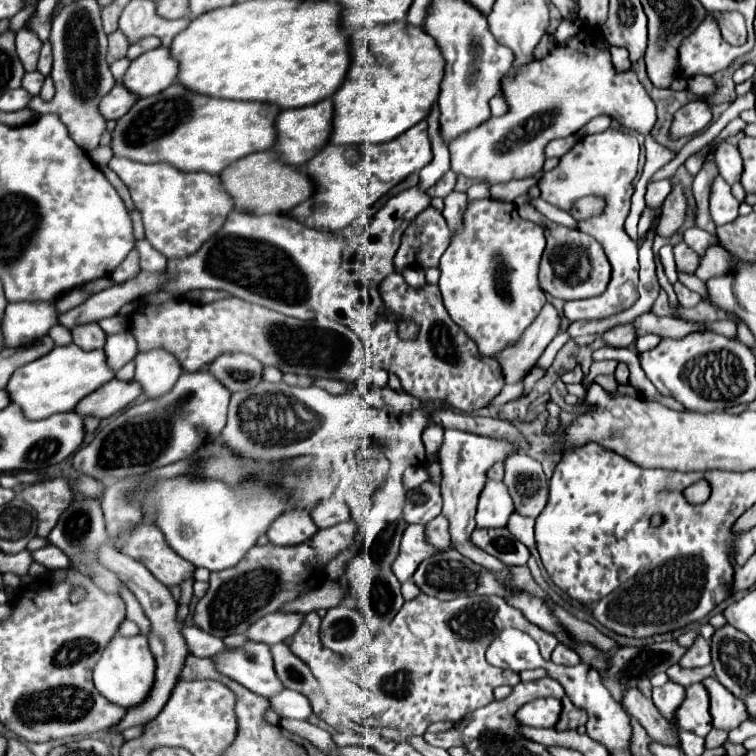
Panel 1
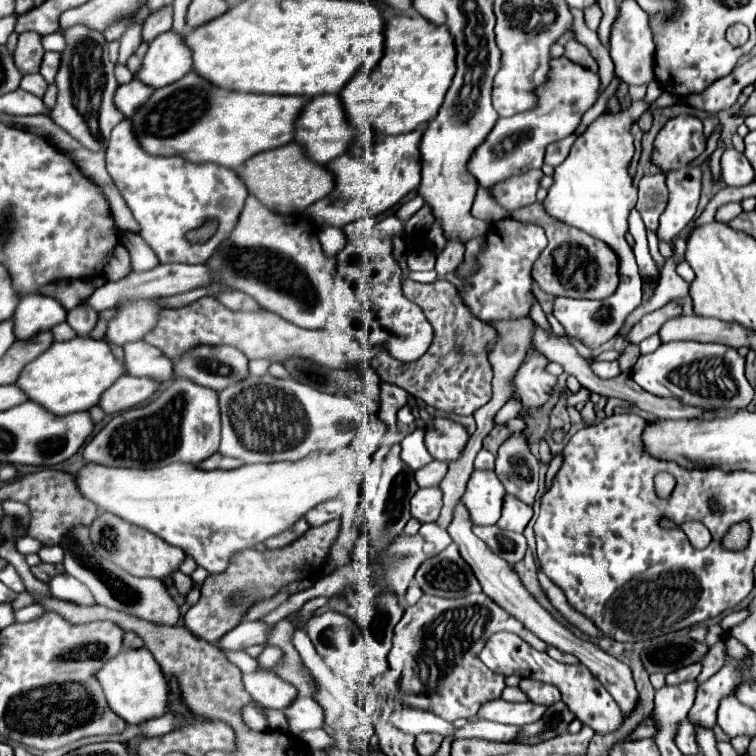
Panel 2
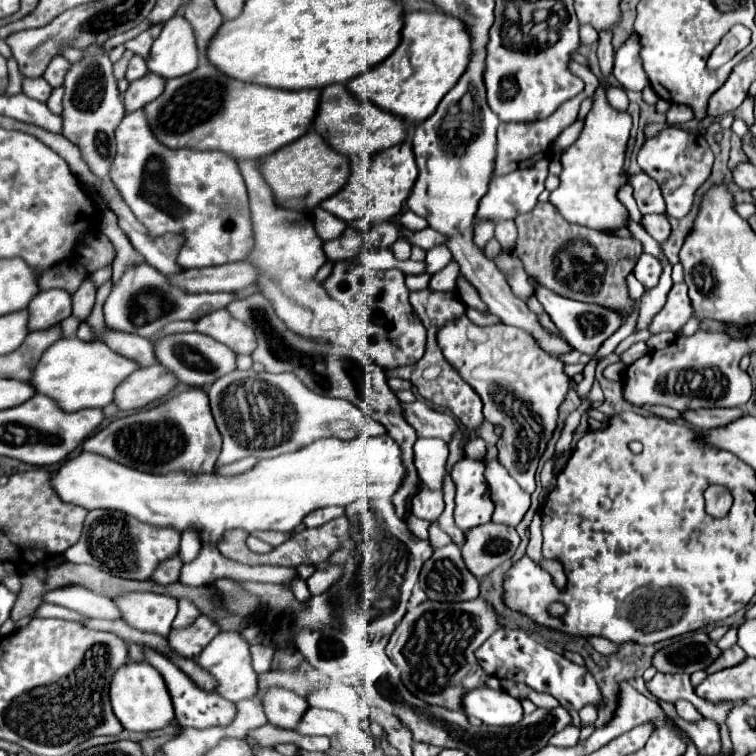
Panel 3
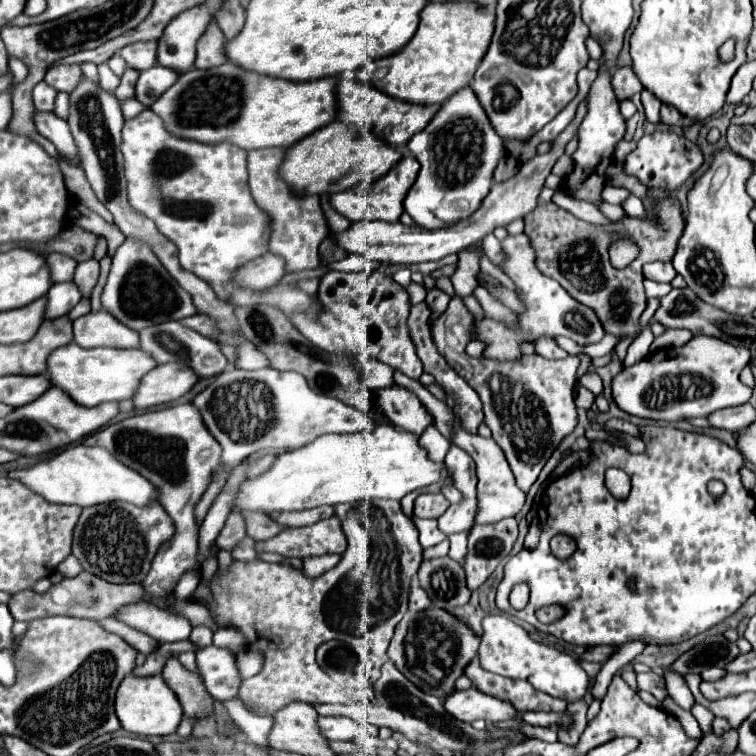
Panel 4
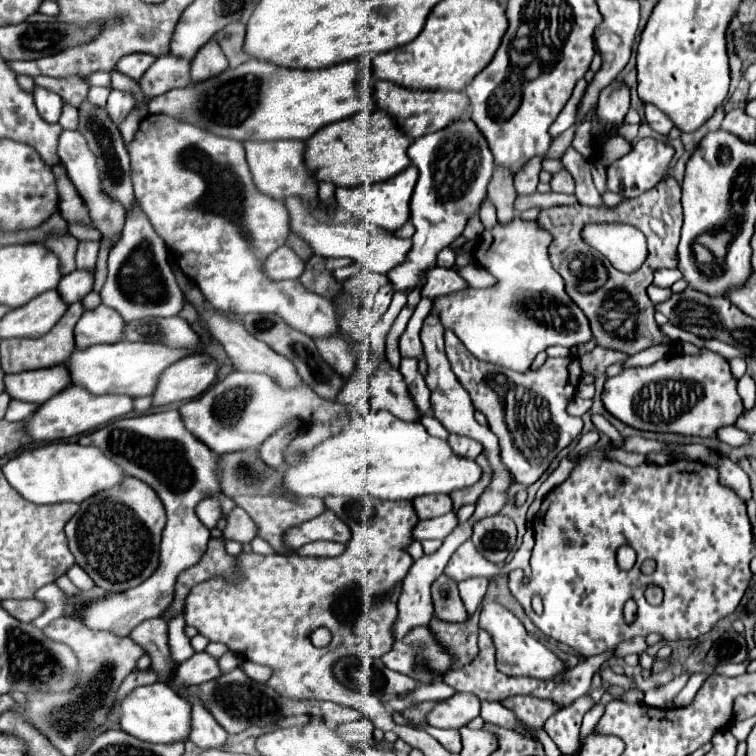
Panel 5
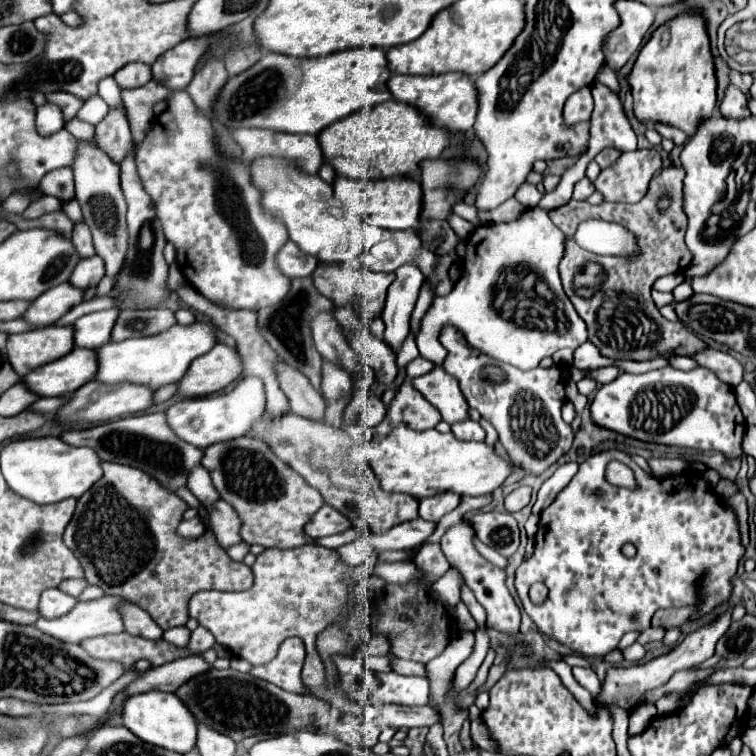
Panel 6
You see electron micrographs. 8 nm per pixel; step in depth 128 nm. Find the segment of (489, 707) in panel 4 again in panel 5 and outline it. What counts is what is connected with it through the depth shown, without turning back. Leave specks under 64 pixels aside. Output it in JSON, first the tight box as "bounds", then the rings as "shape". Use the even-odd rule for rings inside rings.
{"bounds":[428,692,480,728],"shape":[[[456,692],[452,698],[436,702],[428,712],[428,724],[436,728],[462,728],[476,716],[480,716],[480,698]]]}

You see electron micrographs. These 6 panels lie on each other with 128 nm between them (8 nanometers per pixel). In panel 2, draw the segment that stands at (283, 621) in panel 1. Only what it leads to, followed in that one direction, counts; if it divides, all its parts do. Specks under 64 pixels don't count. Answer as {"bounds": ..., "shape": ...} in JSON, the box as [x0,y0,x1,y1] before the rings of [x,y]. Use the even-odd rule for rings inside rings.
{"bounds":[218,620,272,650],"shape":[[[256,620],[256,622],[240,622],[238,628],[234,628],[232,632],[224,634],[224,638],[220,638],[218,648],[222,650],[244,650],[248,646],[254,644],[268,644],[268,636],[270,636],[272,626]]]}

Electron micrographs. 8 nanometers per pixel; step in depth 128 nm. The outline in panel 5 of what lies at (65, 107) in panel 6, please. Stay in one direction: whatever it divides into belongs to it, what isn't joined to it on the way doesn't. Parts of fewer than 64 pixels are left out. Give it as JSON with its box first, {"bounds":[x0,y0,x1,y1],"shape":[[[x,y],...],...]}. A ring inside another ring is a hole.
{"bounds":[34,76,90,106],"shape":[[[38,76],[34,78],[38,86],[44,86],[56,94],[60,94],[62,100],[68,100],[72,106],[80,106],[80,100],[86,98],[90,84],[82,80],[80,76],[70,76],[70,78],[48,78],[48,76]]]}

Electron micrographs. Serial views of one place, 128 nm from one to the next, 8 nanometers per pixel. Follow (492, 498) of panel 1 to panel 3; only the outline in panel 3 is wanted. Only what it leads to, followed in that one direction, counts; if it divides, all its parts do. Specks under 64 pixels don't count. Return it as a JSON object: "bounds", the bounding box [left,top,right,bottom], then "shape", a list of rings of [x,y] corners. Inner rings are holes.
{"bounds":[452,458,494,532],"shape":[[[462,458],[452,468],[452,480],[456,484],[456,510],[454,520],[462,532],[492,520],[494,506],[488,494],[488,482],[484,478],[486,466],[476,460]]]}

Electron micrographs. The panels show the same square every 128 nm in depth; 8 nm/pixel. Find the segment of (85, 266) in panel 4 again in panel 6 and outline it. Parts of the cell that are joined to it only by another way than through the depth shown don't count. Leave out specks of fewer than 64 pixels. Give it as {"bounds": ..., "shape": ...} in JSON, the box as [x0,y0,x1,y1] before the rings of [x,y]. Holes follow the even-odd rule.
{"bounds":[72,224,96,258],"shape":[[[74,224],[72,244],[74,244],[74,248],[76,248],[76,252],[78,252],[80,258],[92,258],[92,256],[96,256],[92,234],[90,234],[90,230],[88,230],[86,224]]]}

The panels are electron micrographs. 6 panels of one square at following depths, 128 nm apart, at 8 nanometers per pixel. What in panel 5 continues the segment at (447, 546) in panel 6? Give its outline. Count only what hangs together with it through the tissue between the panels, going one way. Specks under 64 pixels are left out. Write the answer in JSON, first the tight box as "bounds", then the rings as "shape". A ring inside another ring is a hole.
{"bounds":[480,602,568,680],"shape":[[[496,602],[484,604],[484,608],[480,612],[480,628],[492,636],[492,642],[496,646],[496,668],[502,674],[528,676],[528,678],[536,678],[536,680],[554,680],[554,678],[566,674],[566,670],[568,670],[566,664],[554,652],[550,652],[546,646],[542,646],[538,640],[534,640],[522,626],[522,622],[512,612],[508,612],[504,606],[500,606]]]}

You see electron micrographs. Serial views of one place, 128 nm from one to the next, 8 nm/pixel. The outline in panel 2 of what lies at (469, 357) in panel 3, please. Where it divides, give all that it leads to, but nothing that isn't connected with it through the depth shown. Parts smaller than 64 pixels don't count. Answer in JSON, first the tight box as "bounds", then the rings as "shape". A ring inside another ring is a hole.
{"bounds":[496,352,556,506],"shape":[[[530,352],[526,362],[520,366],[520,372],[514,382],[524,410],[532,412],[536,406],[544,404],[552,386],[556,384],[556,376],[544,370],[546,364],[548,360],[540,352]],[[524,432],[512,434],[498,450],[496,476],[506,492],[520,502],[532,506],[538,494],[538,468],[540,460],[532,460],[528,436]]]}

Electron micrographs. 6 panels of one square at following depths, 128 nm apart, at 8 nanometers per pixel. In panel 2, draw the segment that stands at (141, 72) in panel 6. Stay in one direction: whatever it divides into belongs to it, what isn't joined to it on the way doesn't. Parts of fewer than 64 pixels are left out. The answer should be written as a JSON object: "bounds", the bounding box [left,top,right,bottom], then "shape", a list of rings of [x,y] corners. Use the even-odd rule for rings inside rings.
{"bounds":[144,6,174,42],"shape":[[[166,6],[166,8],[160,8],[160,10],[152,12],[146,18],[146,22],[144,22],[144,42],[152,42],[156,36],[160,36],[164,32],[170,32],[172,12],[174,12],[174,8]]]}

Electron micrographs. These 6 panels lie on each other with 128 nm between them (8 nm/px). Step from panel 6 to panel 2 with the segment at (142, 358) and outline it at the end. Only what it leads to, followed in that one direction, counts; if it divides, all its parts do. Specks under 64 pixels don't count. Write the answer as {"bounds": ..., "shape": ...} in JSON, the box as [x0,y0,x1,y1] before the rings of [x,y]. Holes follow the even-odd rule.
{"bounds":[16,336,122,416],"shape":[[[76,336],[68,342],[54,342],[44,354],[24,366],[16,386],[28,396],[28,400],[40,404],[44,410],[56,416],[64,416],[96,406],[100,394],[110,388],[122,374],[122,364],[114,358],[110,346],[104,340]]]}

